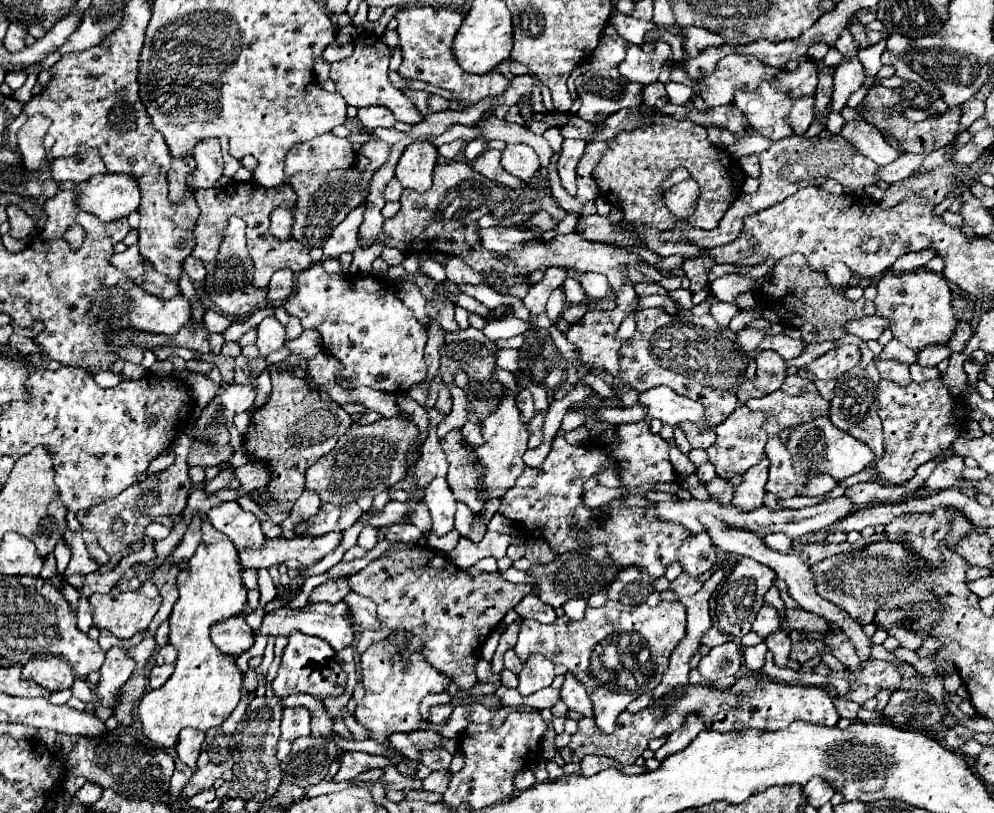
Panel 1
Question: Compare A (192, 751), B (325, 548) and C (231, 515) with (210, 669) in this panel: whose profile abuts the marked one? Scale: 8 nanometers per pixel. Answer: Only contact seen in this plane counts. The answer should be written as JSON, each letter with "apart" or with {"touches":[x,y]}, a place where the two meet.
{"A":{"touches":[191,727]},"B":{"touches":[240,561]},"C":{"touches":[223,534]}}

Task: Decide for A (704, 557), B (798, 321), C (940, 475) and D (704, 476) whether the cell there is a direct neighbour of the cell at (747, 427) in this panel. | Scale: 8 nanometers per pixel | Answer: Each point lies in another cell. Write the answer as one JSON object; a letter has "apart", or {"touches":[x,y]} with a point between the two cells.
{"A":"apart","B":"apart","C":"apart","D":{"touches":[713,467]}}

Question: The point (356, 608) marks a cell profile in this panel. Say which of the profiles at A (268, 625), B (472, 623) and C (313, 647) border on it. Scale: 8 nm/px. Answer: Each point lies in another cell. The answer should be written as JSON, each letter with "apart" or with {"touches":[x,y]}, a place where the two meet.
{"A":{"touches":[348,616]},"B":{"touches":[370,600]},"C":"apart"}

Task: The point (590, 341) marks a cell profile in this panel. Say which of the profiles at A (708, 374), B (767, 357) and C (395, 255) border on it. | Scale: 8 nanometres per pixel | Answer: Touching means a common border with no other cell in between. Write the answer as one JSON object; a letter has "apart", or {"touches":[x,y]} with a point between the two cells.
{"A":{"touches":[618,364]},"B":"apart","C":"apart"}

